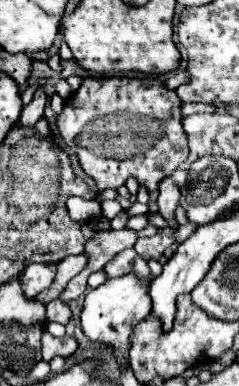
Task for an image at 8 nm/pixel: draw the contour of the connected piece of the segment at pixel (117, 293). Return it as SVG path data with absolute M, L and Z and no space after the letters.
M126 274L120 278L110 278L100 288L90 290L84 300L84 310L82 310L82 318L80 318L84 334L94 342L110 344L116 350L120 366L124 366L128 360L130 328L134 328L134 324L138 324L138 320L146 318L152 310L152 300L150 300L148 288L150 288L150 280L140 280L134 274Z

